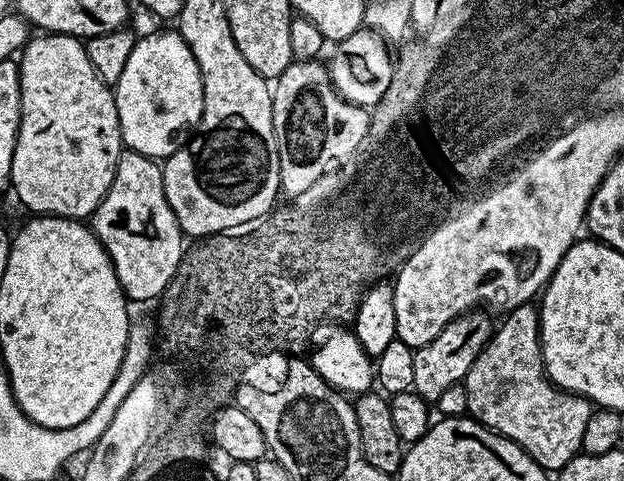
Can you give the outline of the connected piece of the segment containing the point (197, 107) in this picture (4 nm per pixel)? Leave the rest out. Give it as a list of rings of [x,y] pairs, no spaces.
[[[157,31],[142,35],[142,40],[140,37],[134,43],[131,58],[127,58],[127,66],[123,66],[123,74],[117,79],[115,99],[124,147],[161,162],[200,122],[205,95],[201,71],[180,32]]]

